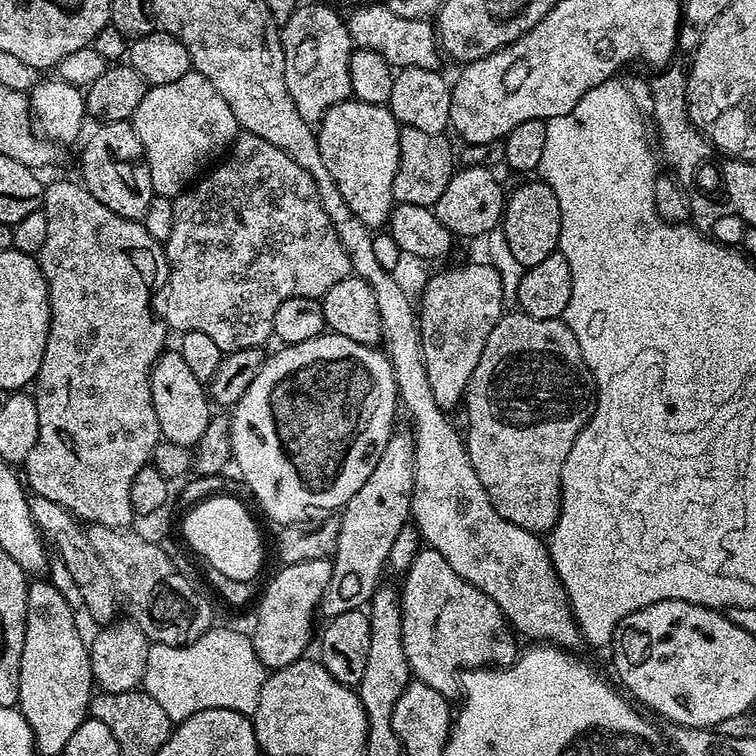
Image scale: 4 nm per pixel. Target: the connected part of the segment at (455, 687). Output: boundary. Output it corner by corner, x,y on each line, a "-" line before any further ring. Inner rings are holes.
421,547
402,581
402,646
406,650
408,671
415,679
452,698
461,691
460,675
465,670
514,663
518,655
517,637
510,631
500,607
473,584
454,574
450,562
438,550

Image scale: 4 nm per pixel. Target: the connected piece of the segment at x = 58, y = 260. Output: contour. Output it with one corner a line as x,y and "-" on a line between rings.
56,180
53,184
49,183
45,187
42,201
47,229
46,242
43,243
38,253
38,259
42,274
48,283
48,305
52,311
52,321
48,331
46,350
42,354
42,366
34,381
34,397
38,410
37,441
34,442
33,449
22,463
22,470
28,475
26,484
33,493
56,502
58,506
64,507
81,521
87,522
89,525
101,524
107,528
127,529
131,525
128,523
134,520
130,502
130,486
134,482
138,470
142,470
151,461
152,451
162,439
158,426
158,414
154,414
154,402
150,394
150,378
156,360
161,352
165,351
164,339
170,336
170,329
153,312
152,297
154,285
168,279
168,257
164,254
164,244
150,238
150,234
146,234
141,221
122,218
122,214
114,214
114,210
102,206
102,202
98,202
98,198
94,198
94,194
90,194
90,190
86,190
83,183
73,180

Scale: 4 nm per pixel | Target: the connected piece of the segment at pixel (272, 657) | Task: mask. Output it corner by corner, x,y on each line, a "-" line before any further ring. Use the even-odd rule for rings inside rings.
331,559
298,562
283,565
279,570
281,572
264,588
264,597
256,612
256,629
250,632
253,648
268,670
290,666
307,653
304,651
311,640
313,643
312,615
317,615
320,600
330,582
332,562

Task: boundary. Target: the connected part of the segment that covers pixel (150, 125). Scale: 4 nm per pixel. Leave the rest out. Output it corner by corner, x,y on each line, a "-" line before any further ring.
194,70
182,74
178,82
149,87
130,122
148,159
153,193
169,198
179,196
209,165
219,161
238,135
238,125
230,106
226,106
226,98

